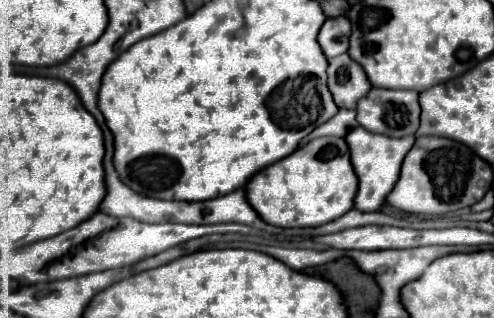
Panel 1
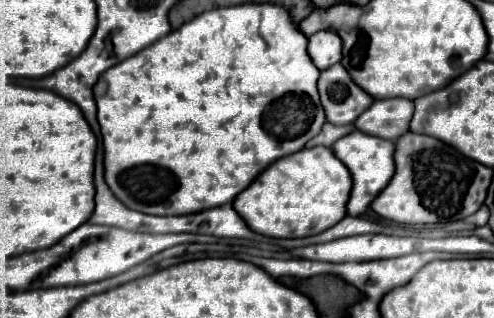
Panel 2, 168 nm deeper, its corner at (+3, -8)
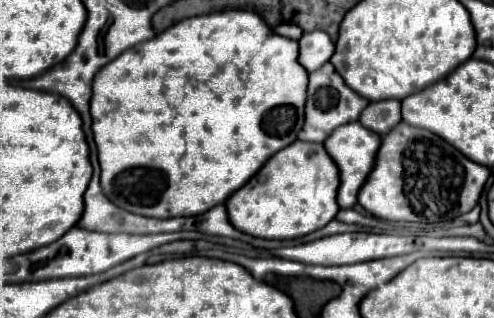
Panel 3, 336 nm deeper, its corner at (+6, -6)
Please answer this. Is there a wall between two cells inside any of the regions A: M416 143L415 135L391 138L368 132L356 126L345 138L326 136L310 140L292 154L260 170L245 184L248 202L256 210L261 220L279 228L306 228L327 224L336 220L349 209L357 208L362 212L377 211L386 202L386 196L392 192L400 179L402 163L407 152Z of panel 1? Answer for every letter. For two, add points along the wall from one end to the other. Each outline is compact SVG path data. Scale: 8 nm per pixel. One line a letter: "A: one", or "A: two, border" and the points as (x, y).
A: two, border (345, 138), (349, 150), (349, 159), (358, 180), (353, 200), (355, 206)

